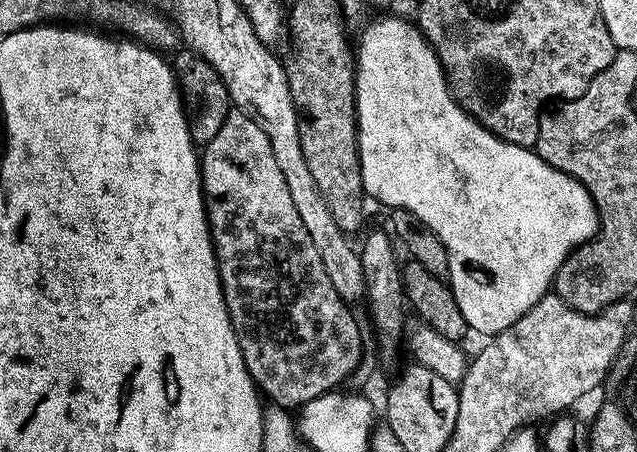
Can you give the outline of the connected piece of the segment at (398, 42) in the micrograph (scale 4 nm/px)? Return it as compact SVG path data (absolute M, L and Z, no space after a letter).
M382 18L374 23L370 30L362 34L362 43L356 46L356 127L358 130L358 162L362 165L362 188L367 195L379 198L386 206L394 206L398 210L406 210L415 214L444 244L448 252L448 268L450 277L448 285L450 291L456 296L456 302L460 304L460 310L464 312L464 320L471 331L476 335L486 334L493 336L504 332L524 312L528 312L539 300L551 293L554 285L554 277L558 275L559 268L564 260L578 246L590 241L598 232L598 209L592 200L592 196L573 178L571 174L558 170L552 164L548 164L529 146L517 146L496 137L494 133L481 126L479 122L470 116L468 111L454 99L450 92L450 83L446 80L446 72L442 68L442 61L435 54L434 49L413 21L405 22L402 18Z

